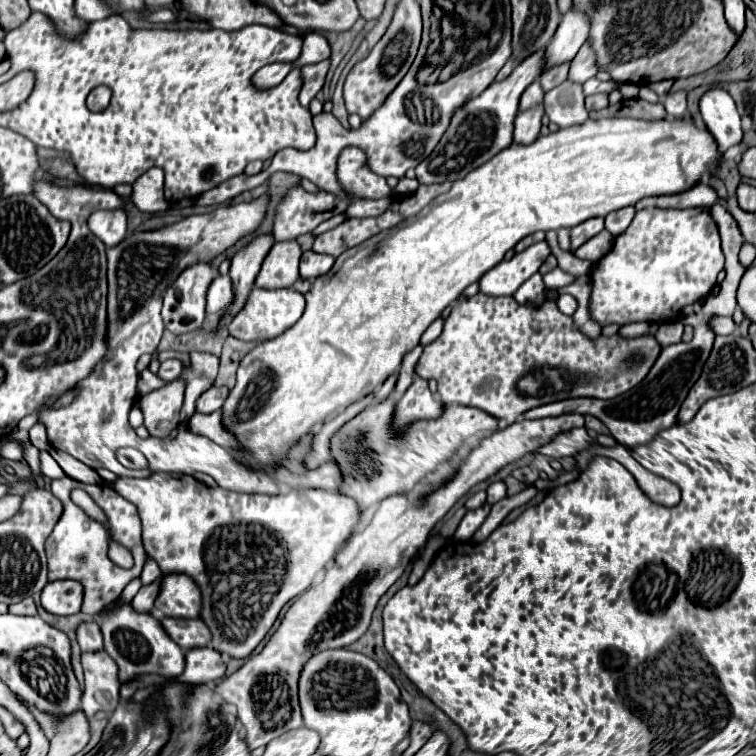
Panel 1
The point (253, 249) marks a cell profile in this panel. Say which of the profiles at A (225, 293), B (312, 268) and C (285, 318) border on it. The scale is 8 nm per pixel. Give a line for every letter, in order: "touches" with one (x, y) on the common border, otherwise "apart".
A: touches (233, 291)
B: apart
C: touches (244, 302)

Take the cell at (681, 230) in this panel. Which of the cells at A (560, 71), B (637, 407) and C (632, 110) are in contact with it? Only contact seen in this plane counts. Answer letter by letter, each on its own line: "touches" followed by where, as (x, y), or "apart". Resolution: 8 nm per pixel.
A: apart
B: touches (719, 236)
C: apart

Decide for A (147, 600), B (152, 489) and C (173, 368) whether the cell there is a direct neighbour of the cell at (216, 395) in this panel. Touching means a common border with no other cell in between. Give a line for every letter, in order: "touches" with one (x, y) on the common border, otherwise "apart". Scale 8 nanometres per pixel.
A: apart
B: apart
C: apart

